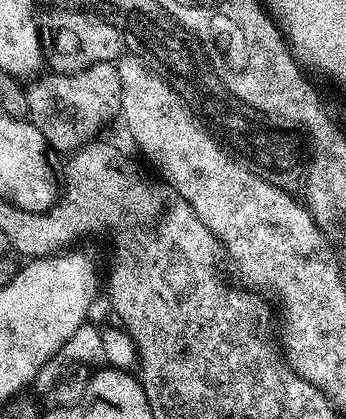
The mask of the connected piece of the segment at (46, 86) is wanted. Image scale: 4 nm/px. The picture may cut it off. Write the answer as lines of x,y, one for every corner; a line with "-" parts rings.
99,63
90,65
86,70
79,71
73,75
63,73
48,73
27,88
28,113
27,118
42,133
42,137
48,143
49,148
64,151
67,147
79,149
93,142
96,135
112,118
120,115
122,105
122,77
118,77
116,63

